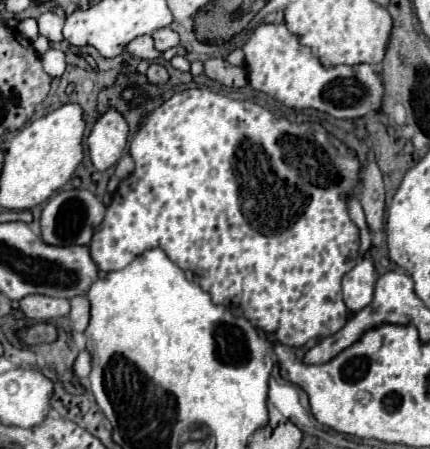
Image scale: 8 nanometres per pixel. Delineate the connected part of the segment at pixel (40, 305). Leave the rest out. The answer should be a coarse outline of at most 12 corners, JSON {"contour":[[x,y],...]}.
{"contour":[[31,294],[21,310],[31,320],[53,320],[69,312],[69,300]]}

